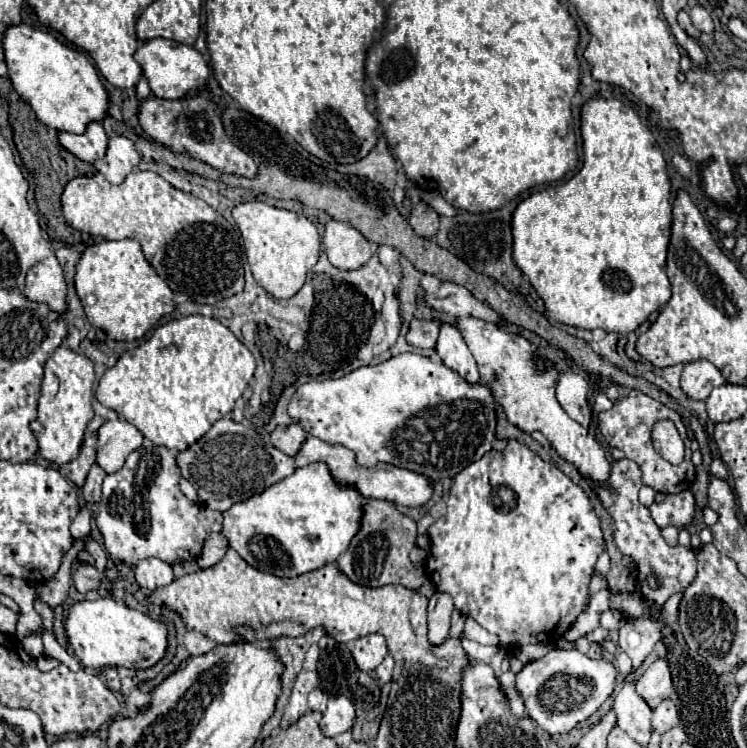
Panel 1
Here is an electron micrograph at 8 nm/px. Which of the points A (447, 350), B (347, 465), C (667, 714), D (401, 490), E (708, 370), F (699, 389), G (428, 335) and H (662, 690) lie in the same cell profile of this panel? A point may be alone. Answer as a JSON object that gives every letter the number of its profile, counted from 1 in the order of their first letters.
{"A":1,"B":2,"C":3,"D":2,"E":4,"F":4,"G":5,"H":6}

